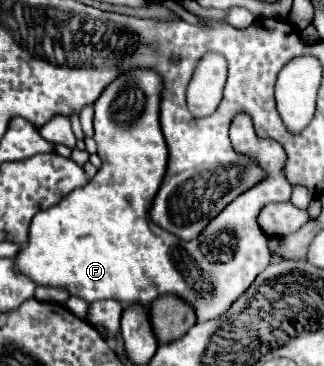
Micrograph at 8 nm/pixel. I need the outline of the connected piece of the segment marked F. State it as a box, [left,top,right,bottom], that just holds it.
[16,68,308,322]

